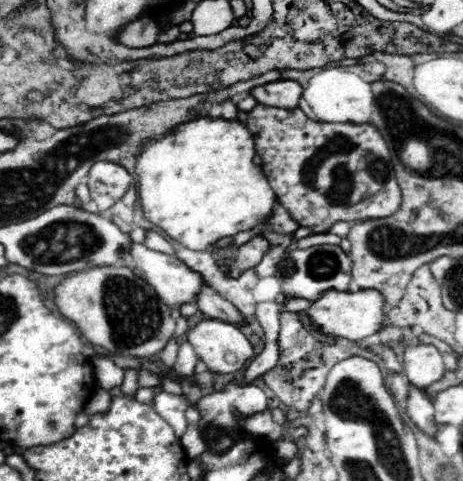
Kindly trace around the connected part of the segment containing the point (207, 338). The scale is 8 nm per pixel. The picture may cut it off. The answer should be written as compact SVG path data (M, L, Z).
M200 320L188 330L188 342L214 374L234 374L254 358L250 340L234 324L222 320Z

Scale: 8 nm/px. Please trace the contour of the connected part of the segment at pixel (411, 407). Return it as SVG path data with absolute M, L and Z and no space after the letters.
M412 384L408 390L408 398L406 398L406 414L424 434L428 434L428 436L436 434L436 422L432 418L432 414L434 414L432 400L424 390L420 390Z

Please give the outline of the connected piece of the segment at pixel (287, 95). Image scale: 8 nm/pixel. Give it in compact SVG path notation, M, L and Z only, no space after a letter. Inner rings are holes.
M276 80L252 88L250 94L256 98L256 102L264 106L278 106L292 110L298 106L298 98L302 96L302 86L296 84L294 80Z

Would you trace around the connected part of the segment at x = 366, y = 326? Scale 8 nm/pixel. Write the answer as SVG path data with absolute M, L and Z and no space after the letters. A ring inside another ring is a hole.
M328 290L316 302L312 302L306 316L308 322L328 338L336 338L336 340L346 338L346 340L362 342L364 338L372 336L382 328L382 318L384 318L382 308L384 308L384 296L380 296L380 292L376 290L358 290L358 292Z

